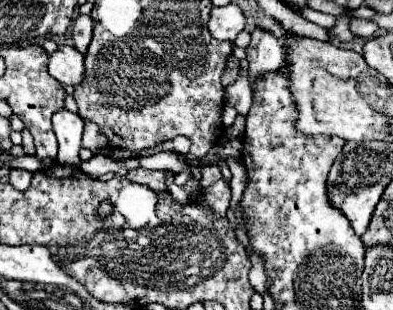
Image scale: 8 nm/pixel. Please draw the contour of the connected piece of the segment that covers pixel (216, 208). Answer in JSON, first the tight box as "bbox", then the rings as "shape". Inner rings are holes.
{"bbox":[199,180,231,216],"shape":[[[219,180],[213,186],[201,190],[201,200],[199,202],[205,204],[217,216],[225,216],[225,212],[229,208],[229,200],[231,200],[229,184],[225,180]]]}

